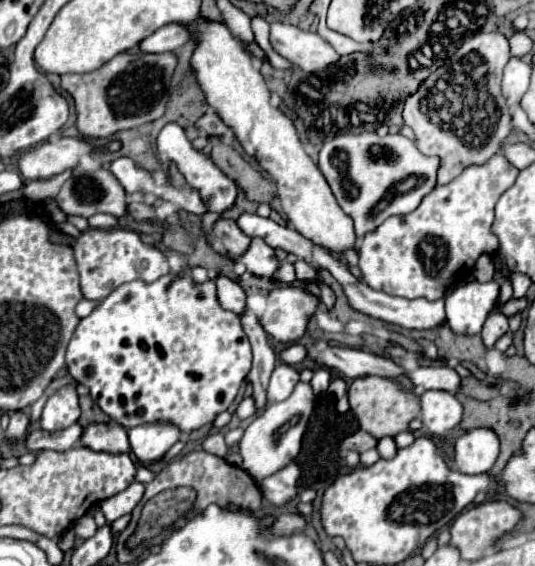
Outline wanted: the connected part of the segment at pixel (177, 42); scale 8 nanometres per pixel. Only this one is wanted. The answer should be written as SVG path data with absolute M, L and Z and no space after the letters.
M168 24L162 26L158 32L154 32L152 36L144 38L138 44L138 50L142 54L162 54L162 52L174 52L180 46L184 46L190 40L188 28L182 24Z

